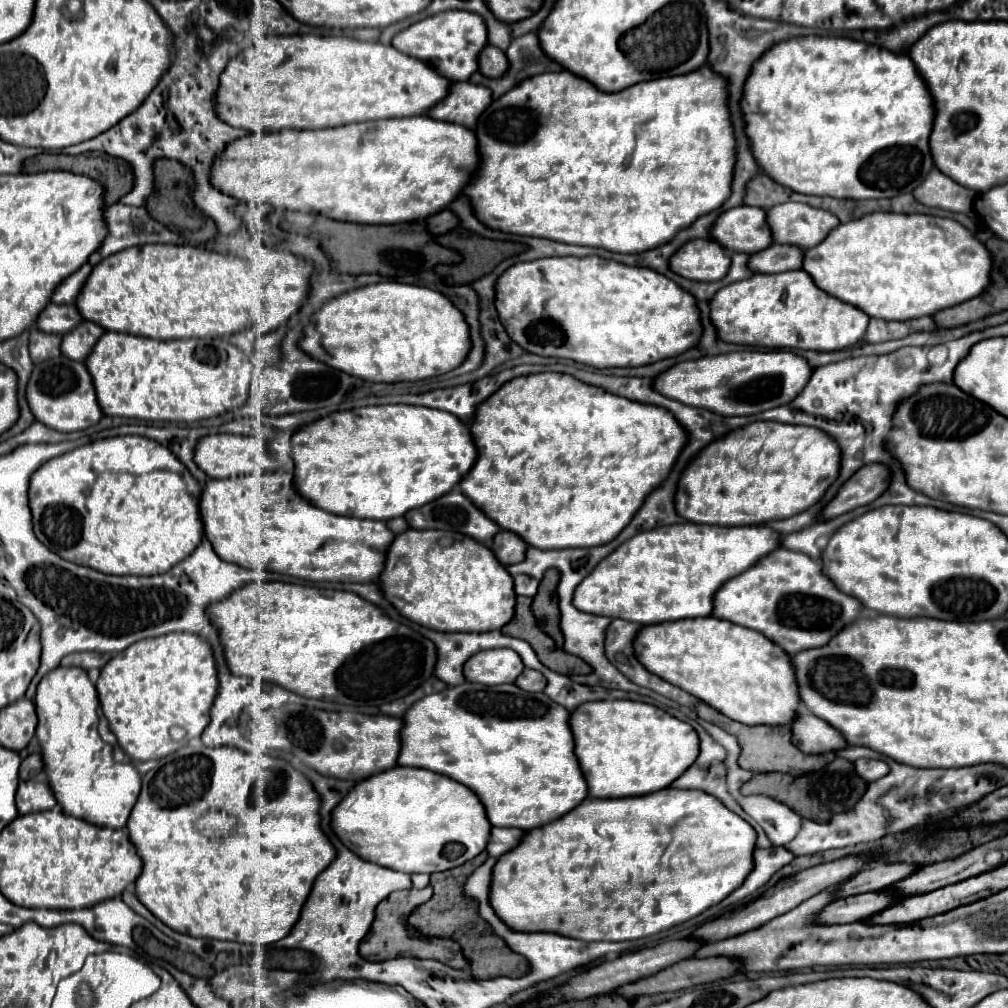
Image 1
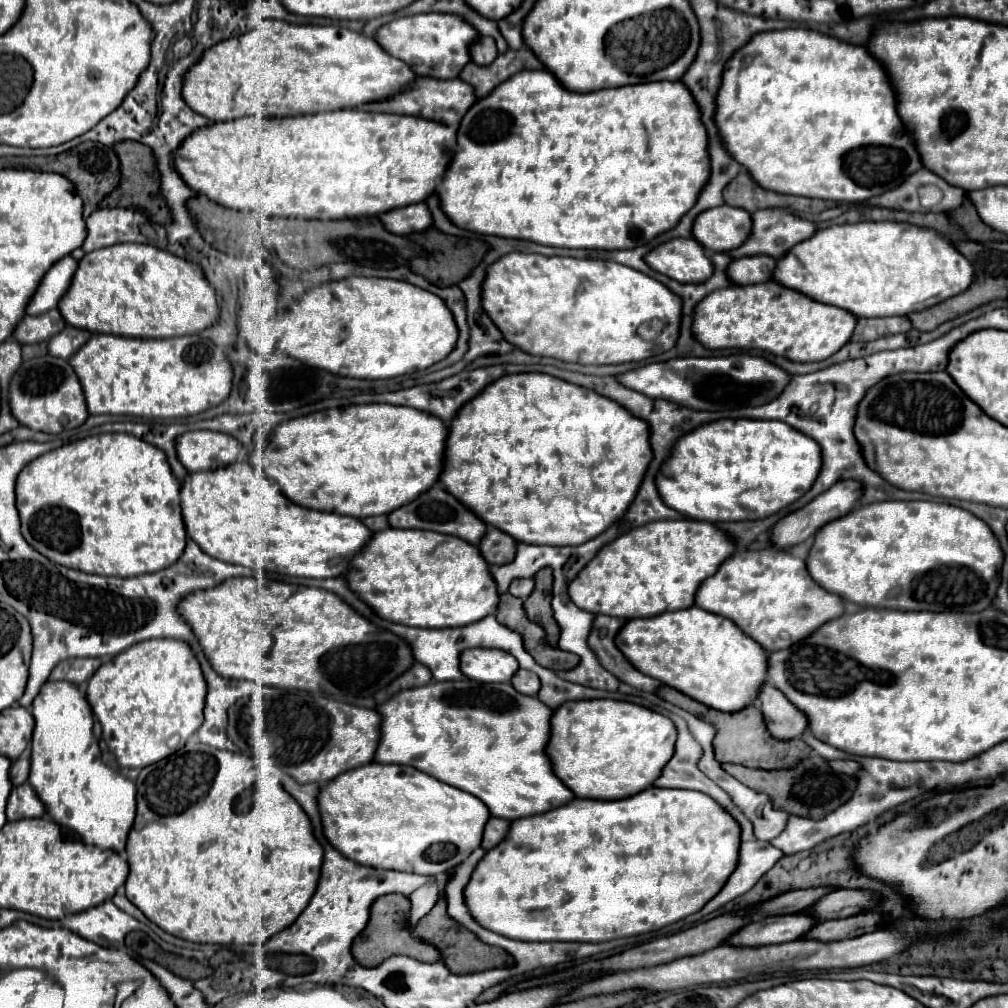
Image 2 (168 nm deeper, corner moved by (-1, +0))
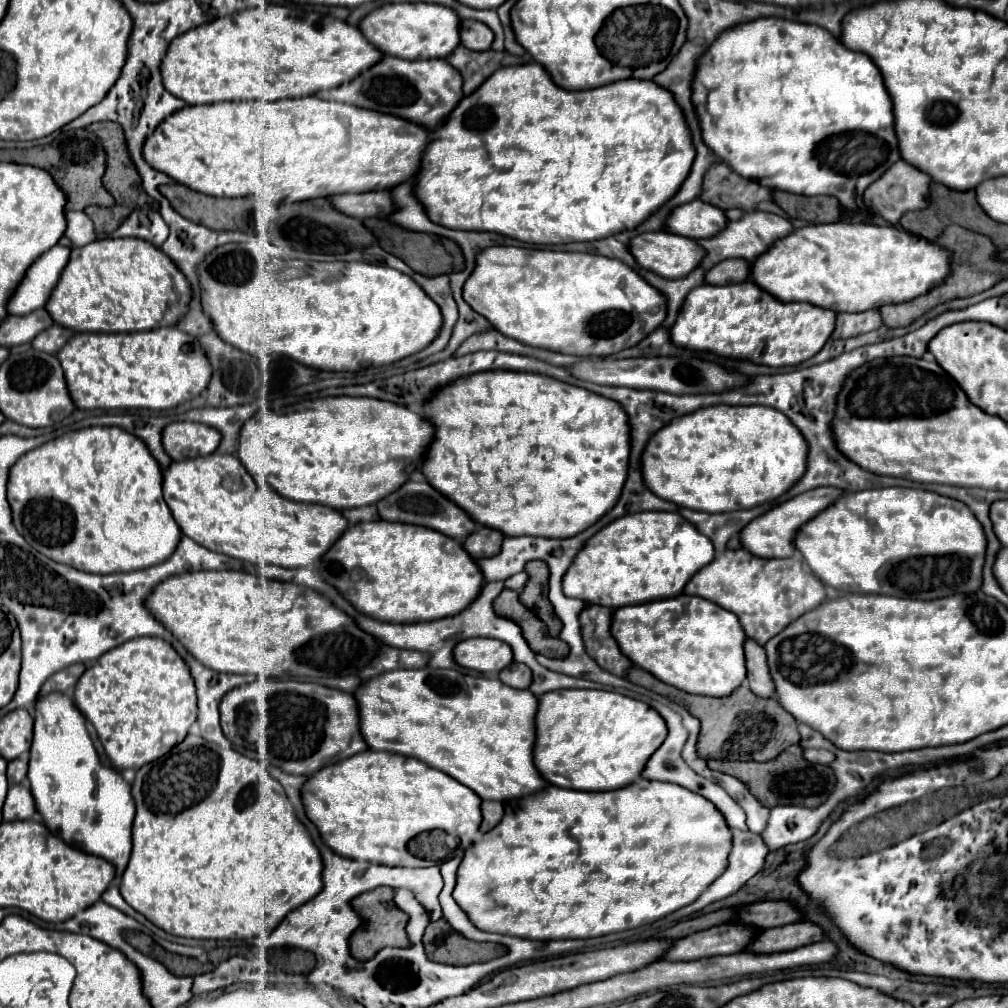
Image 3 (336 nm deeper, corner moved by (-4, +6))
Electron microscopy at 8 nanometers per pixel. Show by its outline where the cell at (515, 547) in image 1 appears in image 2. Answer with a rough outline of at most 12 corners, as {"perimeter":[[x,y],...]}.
{"perimeter":[[489,527],[479,551],[489,565],[515,557],[515,541]]}

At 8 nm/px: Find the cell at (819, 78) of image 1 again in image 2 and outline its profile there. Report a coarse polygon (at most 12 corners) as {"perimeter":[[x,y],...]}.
{"perimeter":[[809,29],[725,63],[761,187],[865,201],[921,169],[881,63]]}

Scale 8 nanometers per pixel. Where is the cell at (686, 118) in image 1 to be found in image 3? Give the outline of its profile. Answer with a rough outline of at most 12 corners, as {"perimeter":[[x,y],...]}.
{"perimeter":[[498,69],[436,133],[428,217],[632,231],[690,175],[654,81]]}

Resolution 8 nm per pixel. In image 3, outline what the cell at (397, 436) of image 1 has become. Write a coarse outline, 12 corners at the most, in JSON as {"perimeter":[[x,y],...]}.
{"perimeter":[[372,397],[260,409],[238,457],[292,501],[374,505],[420,469],[424,415]]}

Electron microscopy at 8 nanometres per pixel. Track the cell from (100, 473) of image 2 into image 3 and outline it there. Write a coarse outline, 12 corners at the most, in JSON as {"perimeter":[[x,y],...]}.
{"perimeter":[[86,427],[10,469],[14,527],[90,573],[182,531],[146,443]]}

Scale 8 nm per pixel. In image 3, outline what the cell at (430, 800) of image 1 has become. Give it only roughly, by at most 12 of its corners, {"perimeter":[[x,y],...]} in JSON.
{"perimeter":[[364,751],[302,787],[342,857],[432,867],[482,799],[412,757]]}

